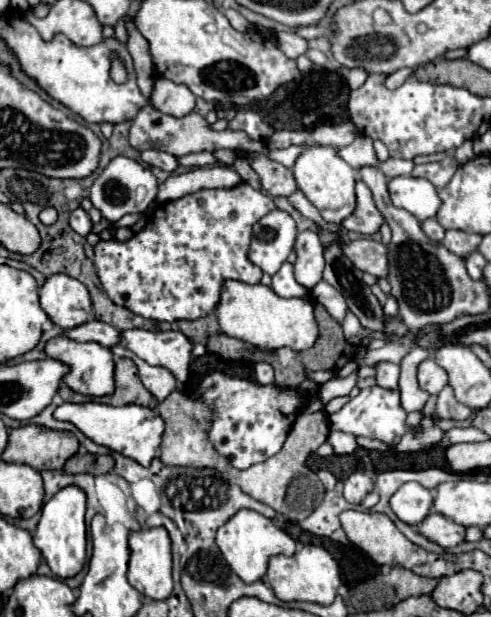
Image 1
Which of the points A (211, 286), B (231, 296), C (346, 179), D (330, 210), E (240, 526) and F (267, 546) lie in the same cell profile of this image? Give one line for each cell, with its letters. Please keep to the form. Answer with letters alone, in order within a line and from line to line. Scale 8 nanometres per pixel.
A
B
C D
E F

